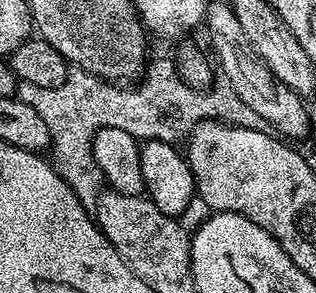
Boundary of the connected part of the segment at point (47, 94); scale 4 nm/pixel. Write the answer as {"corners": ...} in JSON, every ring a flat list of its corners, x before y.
{"corners":[[155,57,146,65,142,80,140,86,131,88,103,80,73,66,68,69,66,82,59,88,39,88,25,82,18,85,19,99,32,106,49,129,49,154,55,169,87,211,95,210,96,200,105,186,103,175,93,158,92,146,97,130,105,126,125,129,138,140,161,140,174,144,184,141,192,129,205,120,272,133,271,124,238,98,237,92,226,80,207,89,196,89,180,79,178,67,172,59]]}

